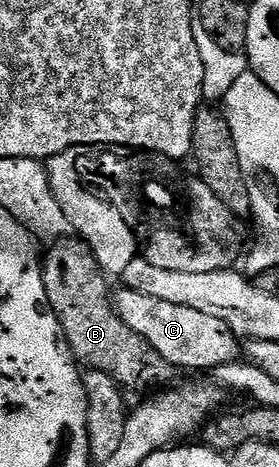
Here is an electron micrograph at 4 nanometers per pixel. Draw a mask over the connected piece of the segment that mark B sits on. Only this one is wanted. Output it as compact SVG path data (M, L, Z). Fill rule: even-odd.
M59 238L42 257L43 281L49 306L61 326L71 347L71 353L84 369L104 372L115 380L119 388L151 388L154 384L167 386L177 370L168 360L161 358L141 334L133 334L115 312L112 297L107 296L108 277L91 253L86 241L80 238Z

